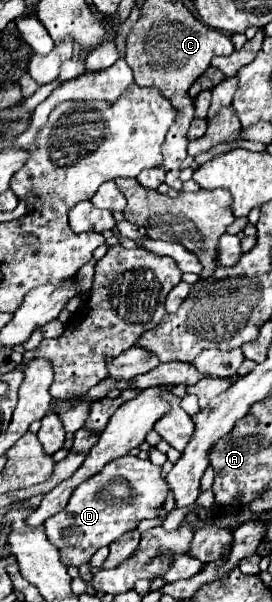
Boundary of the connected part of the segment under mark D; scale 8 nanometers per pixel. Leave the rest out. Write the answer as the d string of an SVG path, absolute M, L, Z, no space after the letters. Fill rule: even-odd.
M121 456L117 460L111 460L99 474L85 480L73 494L69 504L63 512L51 516L45 522L45 534L51 544L55 544L61 552L61 562L65 566L81 566L89 562L89 558L103 546L109 546L125 532L131 532L137 528L137 524L145 518L157 518L157 508L163 506L165 498L169 494L169 486L161 474L161 466L155 466L151 460L141 460L137 456ZM125 480L131 487L133 500L129 502L109 502L101 496L101 492L107 492L107 486L111 482Z

